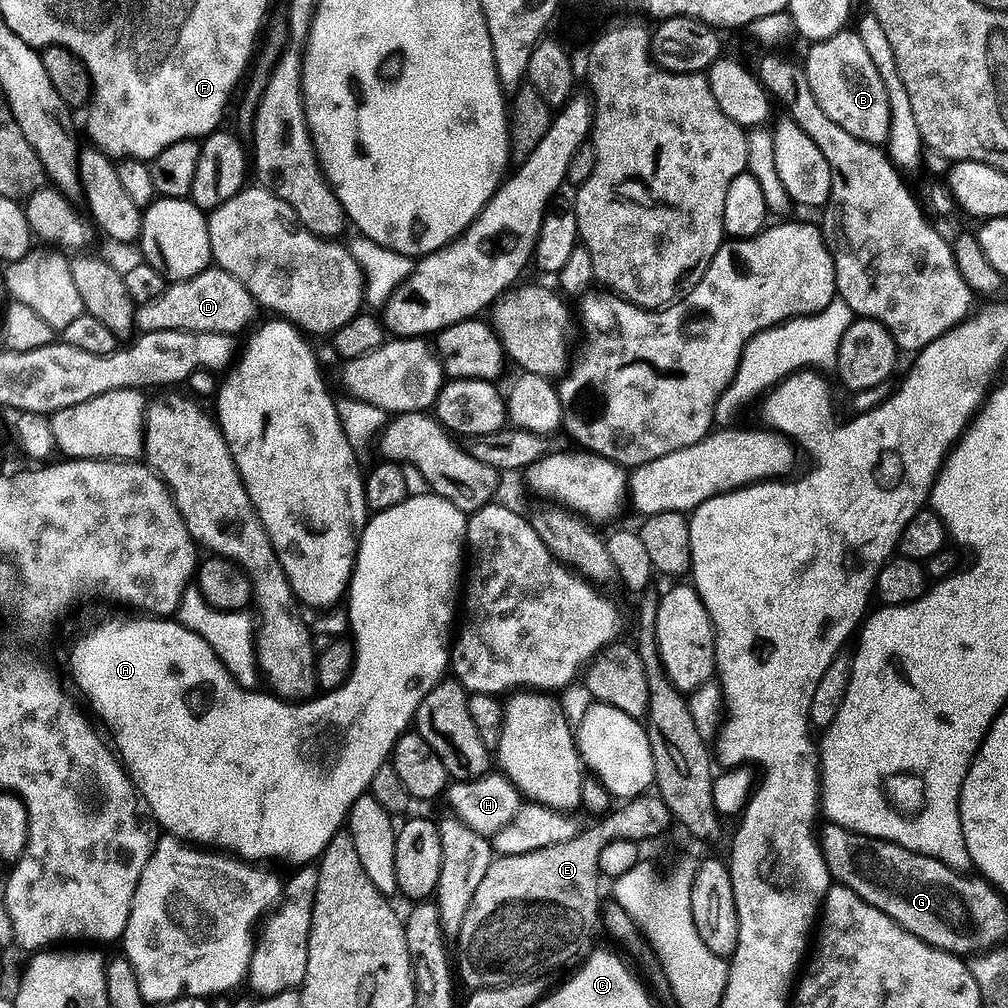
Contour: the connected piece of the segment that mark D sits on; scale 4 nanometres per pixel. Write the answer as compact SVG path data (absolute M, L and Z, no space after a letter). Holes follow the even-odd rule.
M209 268L200 277L182 284L169 285L166 294L136 312L136 327L141 333L184 331L237 337L255 325L260 307L248 290L233 275ZM254 322L254 323L253 323Z

